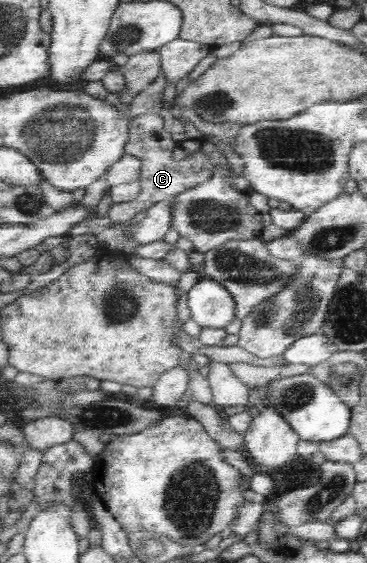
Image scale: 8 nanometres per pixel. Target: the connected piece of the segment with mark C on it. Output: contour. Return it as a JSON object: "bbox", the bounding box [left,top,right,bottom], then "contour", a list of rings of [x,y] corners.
{"bbox":[108,113,212,222],"contour":[[[143,113],[135,117],[128,128],[128,141],[124,146],[124,153],[137,157],[141,161],[141,174],[139,177],[140,193],[136,199],[126,203],[112,204],[108,209],[108,219],[112,221],[130,222],[141,211],[150,209],[163,200],[173,200],[184,190],[210,179],[212,163],[208,156],[196,151],[187,159],[176,161],[173,151],[176,149],[178,138],[164,130],[162,117],[157,113]]]}

